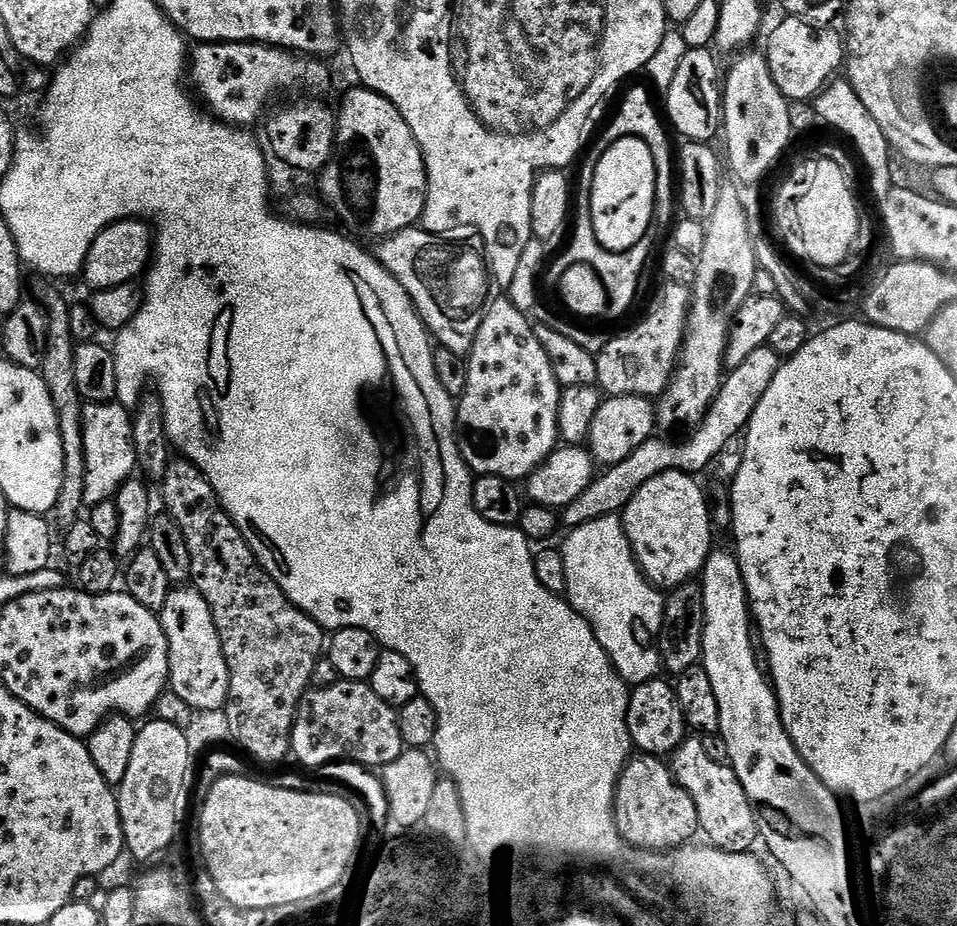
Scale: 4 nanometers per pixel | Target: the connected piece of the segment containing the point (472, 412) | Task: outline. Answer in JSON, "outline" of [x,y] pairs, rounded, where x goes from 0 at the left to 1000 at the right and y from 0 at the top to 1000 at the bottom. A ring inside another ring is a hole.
{"outline":[[[531,322],[515,323],[505,334],[497,352],[493,376],[487,381],[487,421],[479,429],[479,458],[489,470],[489,479],[497,492],[488,494],[494,511],[519,514],[536,521],[551,519],[581,488],[586,478],[585,429],[587,416],[573,395],[573,388],[560,367],[560,354]]]}

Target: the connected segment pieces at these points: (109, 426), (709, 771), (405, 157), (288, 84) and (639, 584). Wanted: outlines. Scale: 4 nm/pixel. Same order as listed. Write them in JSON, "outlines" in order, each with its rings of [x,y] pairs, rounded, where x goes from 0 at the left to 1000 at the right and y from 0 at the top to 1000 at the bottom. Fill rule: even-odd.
{"outlines":[[[[124,434],[87,437],[89,508],[94,515],[91,519],[91,535],[95,539],[104,540],[112,531],[120,532],[143,509],[138,461],[139,446]]],[[[723,793],[706,807],[700,816],[702,838],[717,853],[727,876],[727,889],[732,900],[740,902],[739,910],[755,920],[781,920],[790,907],[791,878],[775,853],[771,840],[761,825],[746,823],[738,814],[736,800]]],[[[371,94],[361,102],[355,121],[353,117],[350,122],[351,156],[346,173],[333,187],[332,207],[342,228],[344,225],[369,256],[400,257],[440,241],[447,189],[441,162],[420,123],[401,104]]],[[[209,45],[199,56],[199,86],[205,90],[209,104],[213,107],[212,116],[225,129],[239,136],[258,139],[272,124],[277,124],[276,116],[287,106],[292,99],[305,99],[315,95],[315,100],[326,106],[339,106],[343,94],[347,91],[347,82],[338,64],[319,63],[299,52],[290,52],[283,48],[270,48],[266,45]]],[[[647,556],[630,557],[597,571],[589,583],[587,595],[591,611],[591,647],[607,667],[621,680],[625,693],[639,712],[639,720],[657,740],[674,739],[677,734],[687,733],[691,725],[688,688],[694,674],[695,645],[691,638],[678,631],[673,624],[665,604],[660,598],[654,577],[652,563]]]]}

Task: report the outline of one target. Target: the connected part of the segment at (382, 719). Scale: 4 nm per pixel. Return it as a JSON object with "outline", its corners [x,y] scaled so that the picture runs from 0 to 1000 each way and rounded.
{"outline":[[[352,734],[349,741],[327,742],[318,748],[305,781],[304,815],[322,829],[363,823],[386,832],[401,829],[424,810],[416,793],[415,766],[391,749],[388,738]]]}

